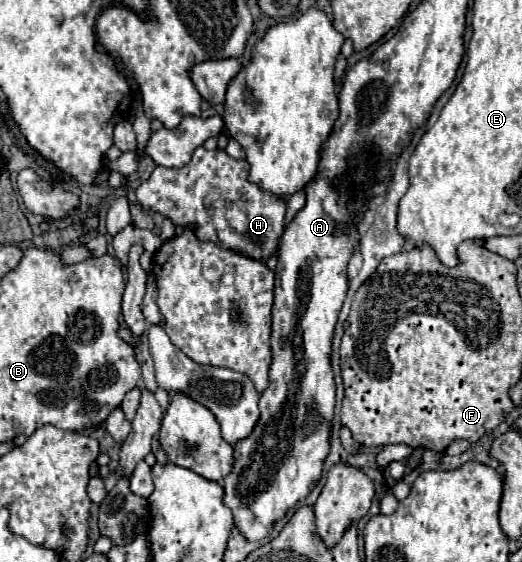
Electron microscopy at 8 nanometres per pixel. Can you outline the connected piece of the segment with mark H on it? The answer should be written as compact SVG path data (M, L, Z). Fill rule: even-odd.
M196 147L190 163L186 163L184 167L156 167L150 179L136 189L136 199L142 209L160 213L176 227L194 227L198 239L202 239L200 227L208 221L208 209L222 211L228 227L218 233L220 247L266 263L278 253L278 243L284 233L286 199L266 193L260 187L248 183L248 169L250 165L246 161L232 159L222 149L208 151L204 147Z

